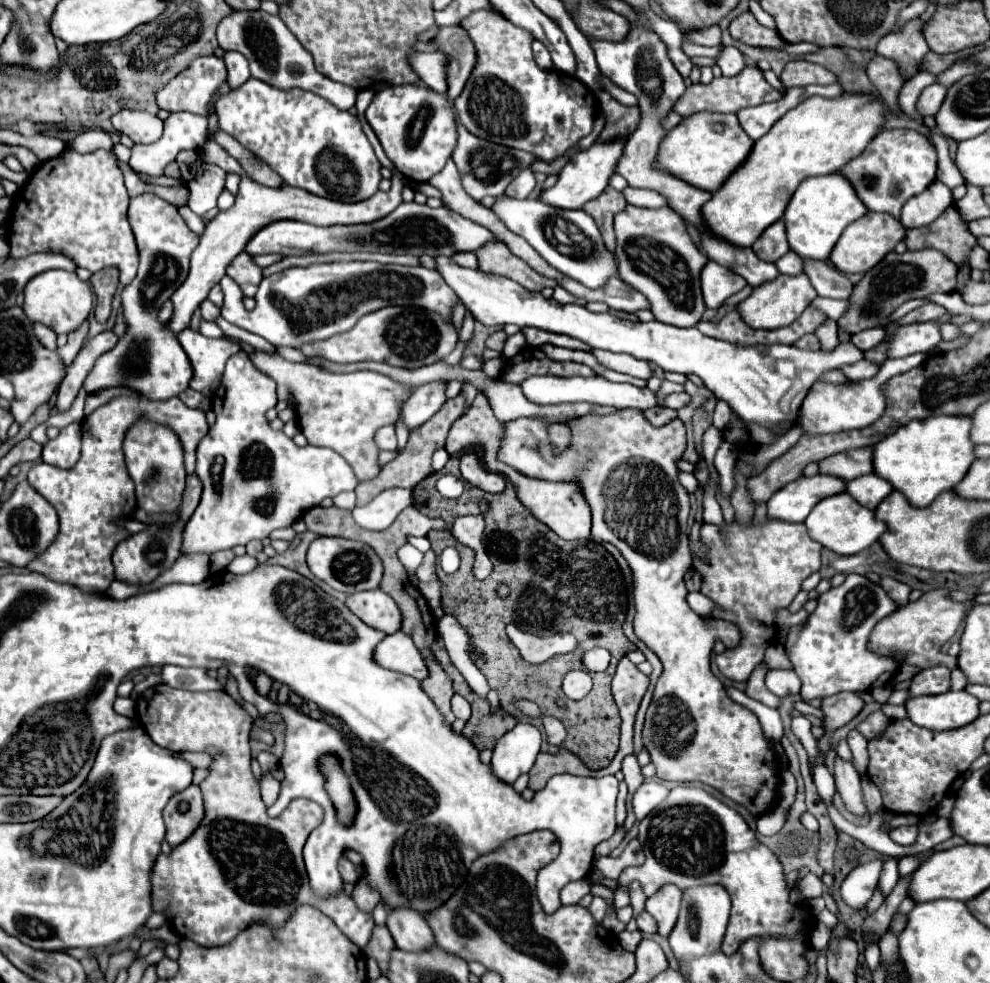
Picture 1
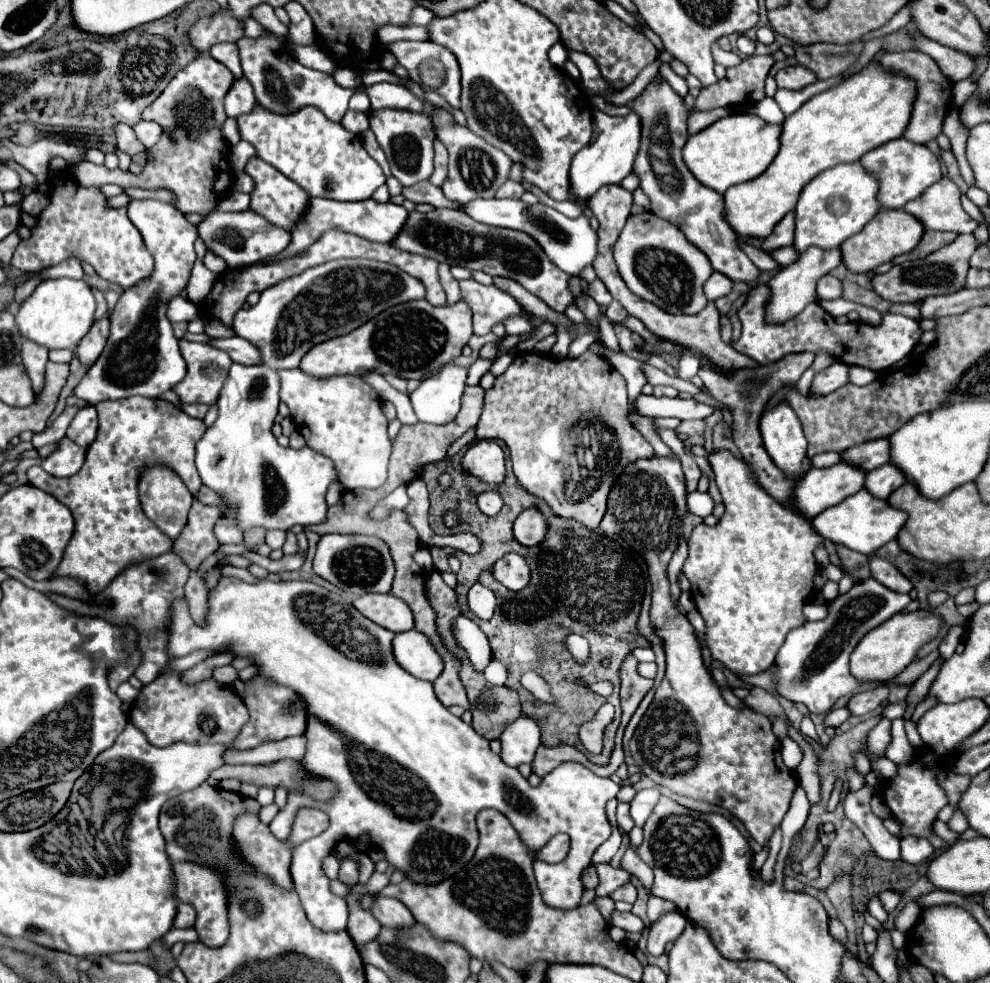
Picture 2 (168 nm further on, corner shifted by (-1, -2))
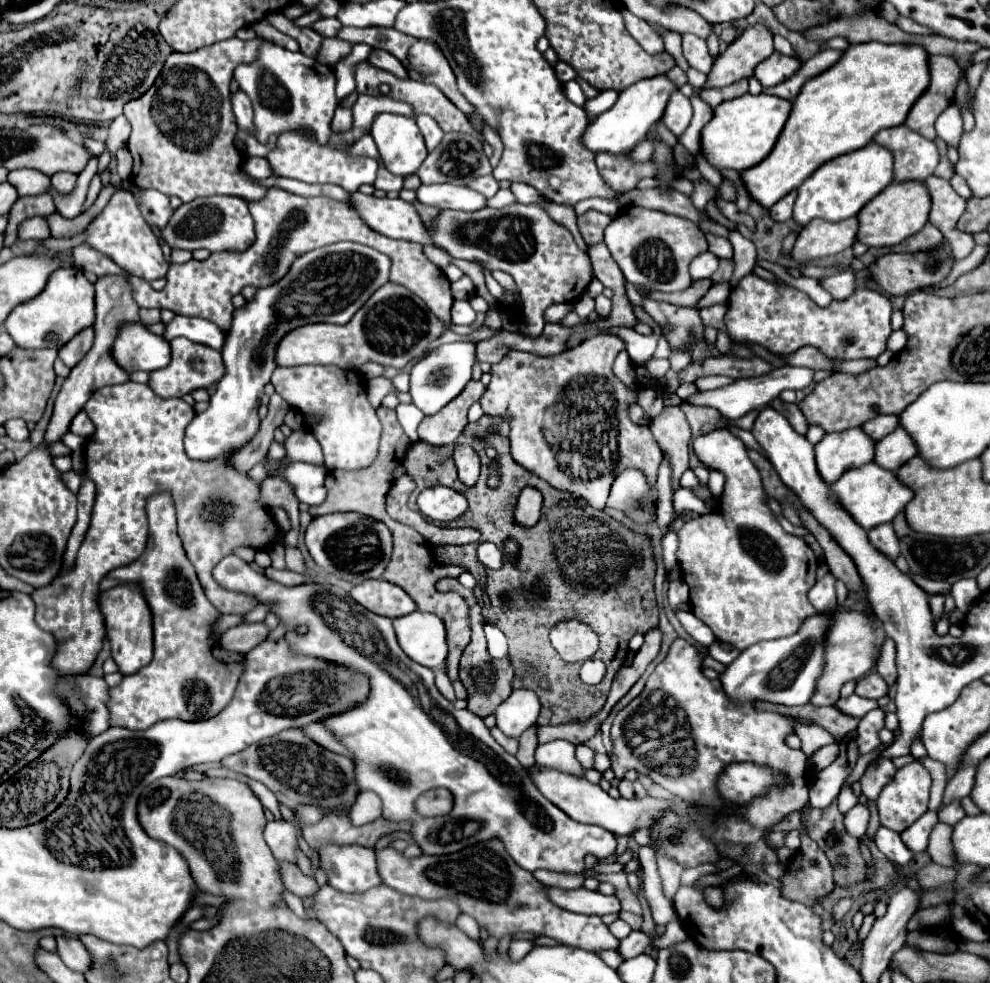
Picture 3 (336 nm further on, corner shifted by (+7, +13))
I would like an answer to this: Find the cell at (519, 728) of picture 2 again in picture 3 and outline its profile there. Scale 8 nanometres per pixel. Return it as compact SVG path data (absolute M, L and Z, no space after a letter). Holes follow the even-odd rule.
M518 689L514 691L498 709L496 709L496 727L518 739L528 727L532 727L540 713L540 701L532 691Z

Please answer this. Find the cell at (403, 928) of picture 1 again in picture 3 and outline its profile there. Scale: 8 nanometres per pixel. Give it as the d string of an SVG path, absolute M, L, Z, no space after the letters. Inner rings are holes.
M328 845L320 853L320 865L328 873L328 883L344 893L364 893L382 885L374 849Z

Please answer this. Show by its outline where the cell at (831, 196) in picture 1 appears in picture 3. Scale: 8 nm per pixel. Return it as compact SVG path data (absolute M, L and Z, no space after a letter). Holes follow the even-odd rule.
M868 143L864 149L856 149L852 153L844 153L820 165L800 187L794 203L792 219L804 227L812 219L824 221L844 221L848 217L858 215L858 211L874 199L888 183L892 181L892 153L888 149Z

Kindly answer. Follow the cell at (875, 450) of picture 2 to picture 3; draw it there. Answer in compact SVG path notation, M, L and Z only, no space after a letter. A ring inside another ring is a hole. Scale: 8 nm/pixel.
M880 415L874 417L872 421L866 421L862 425L862 431L872 439L872 441L880 441L884 439L888 433L892 433L898 427L898 415Z

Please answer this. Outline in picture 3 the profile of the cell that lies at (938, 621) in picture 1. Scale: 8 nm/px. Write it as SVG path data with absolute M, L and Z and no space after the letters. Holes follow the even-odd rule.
M848 611L844 615L838 615L836 621L832 623L832 627L828 629L826 667L824 667L824 673L818 681L816 693L812 697L812 705L834 707L836 701L840 699L840 687L846 681L860 679L864 673L868 673L876 665L876 659L878 659L886 639L888 637L884 635L884 627L874 613L868 615L864 611Z

